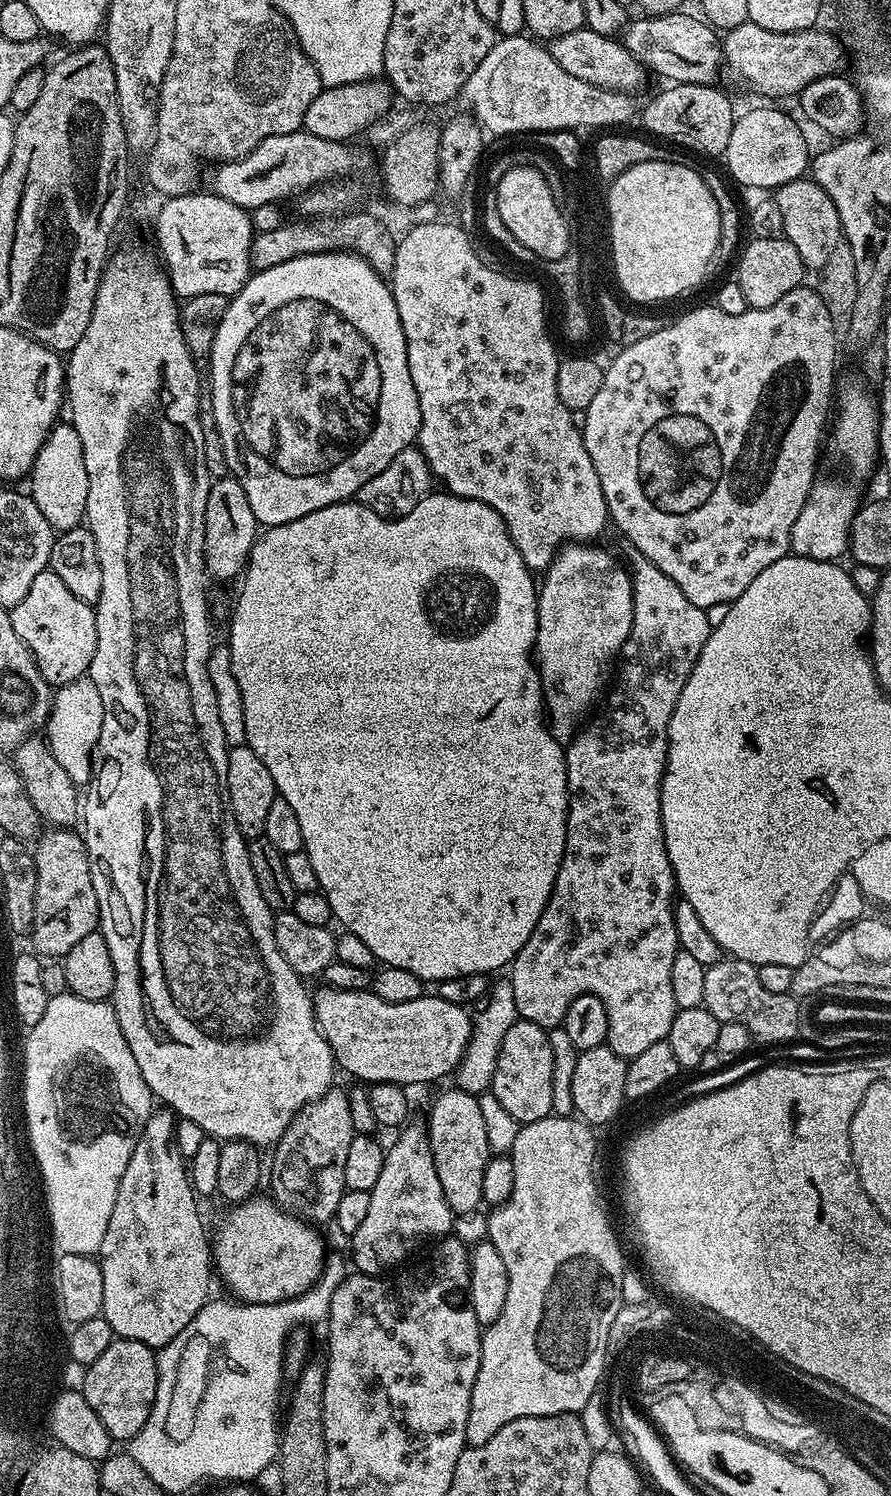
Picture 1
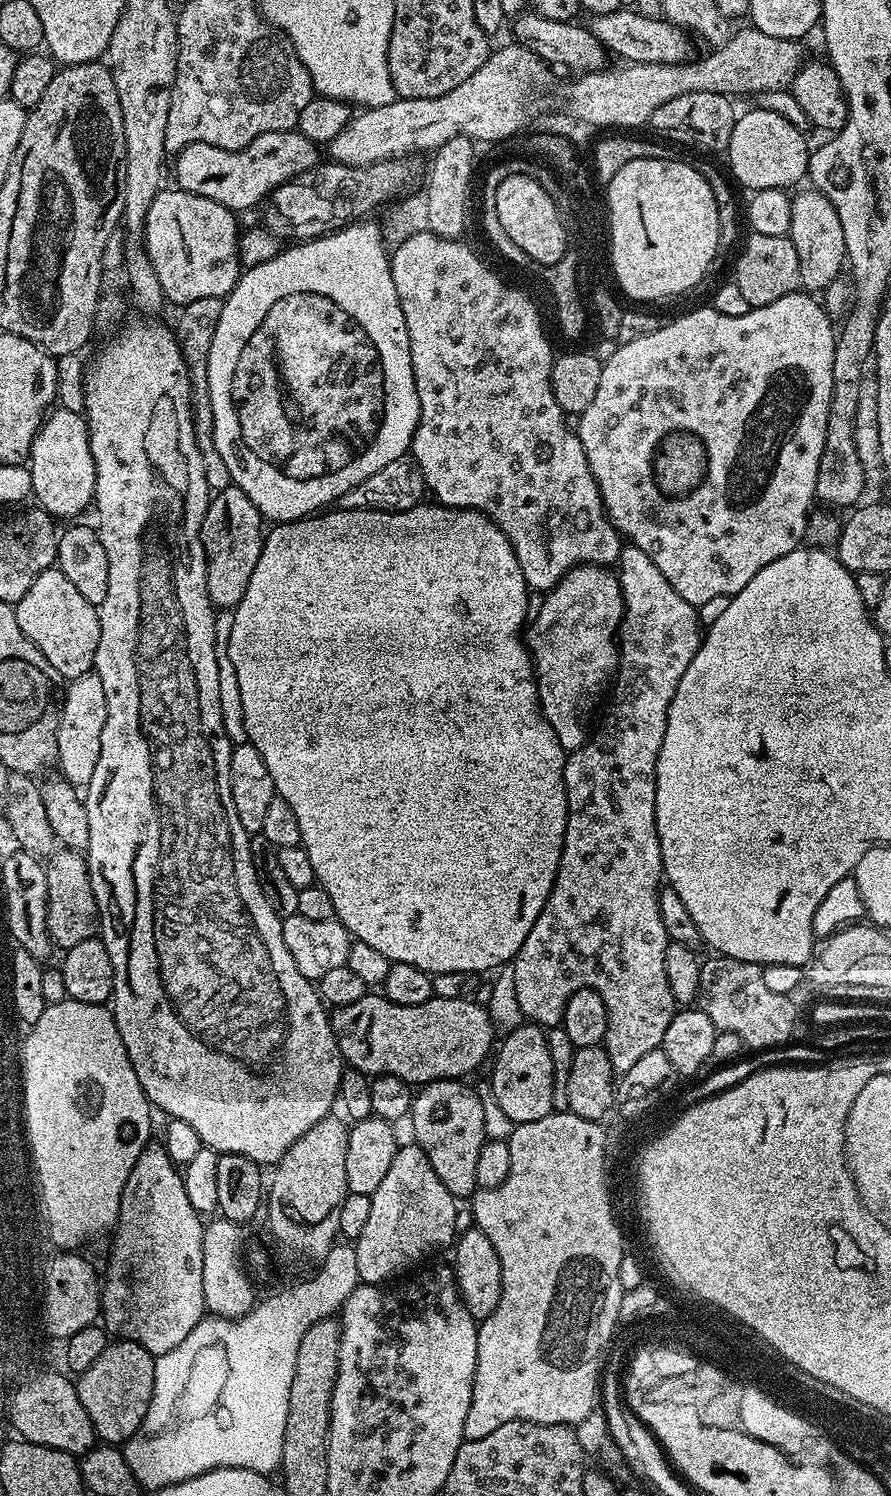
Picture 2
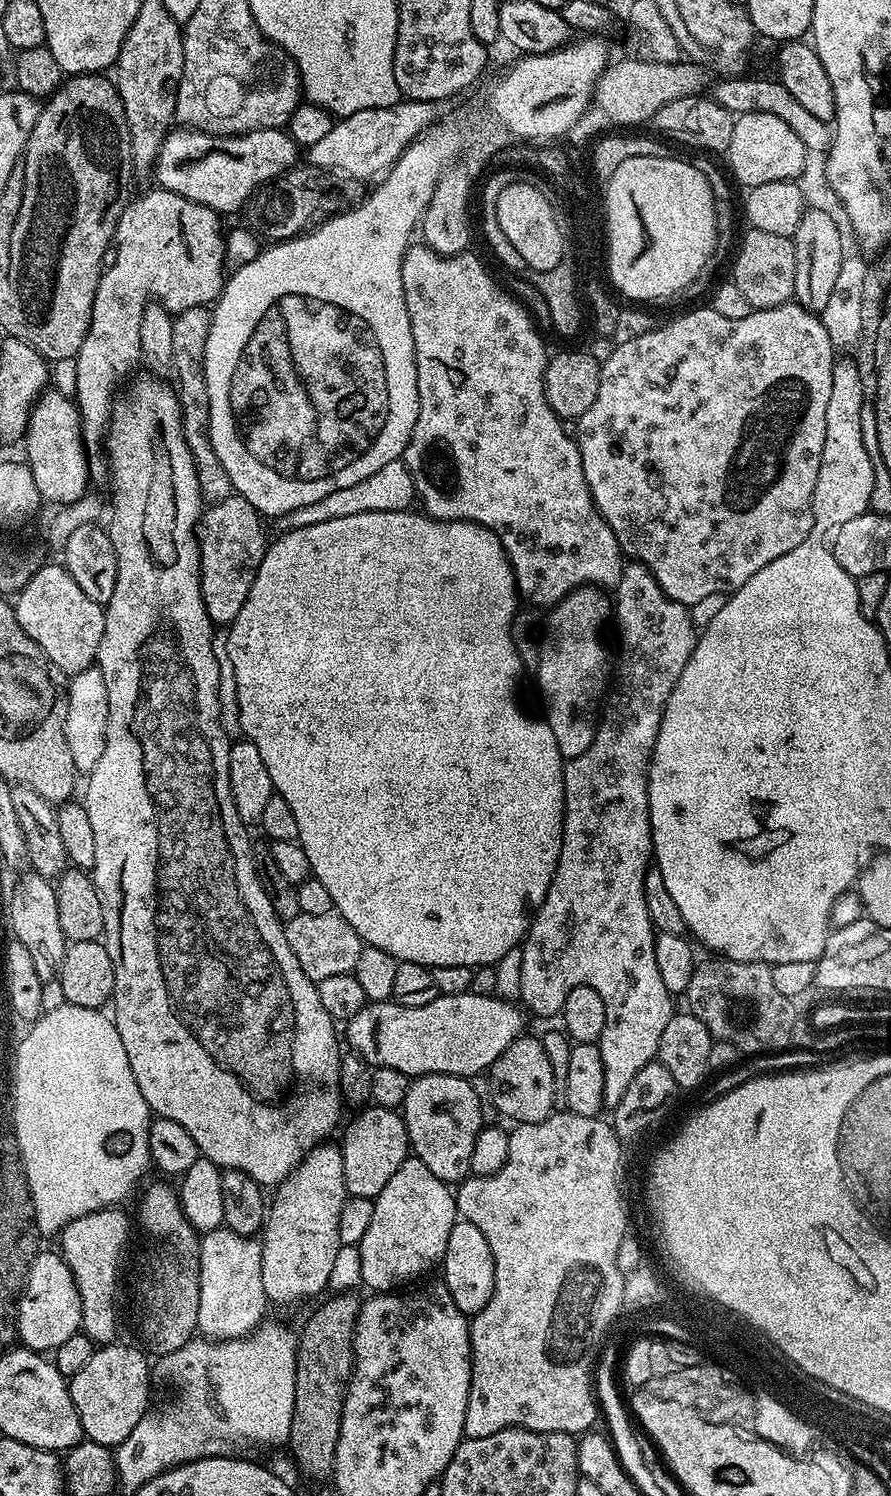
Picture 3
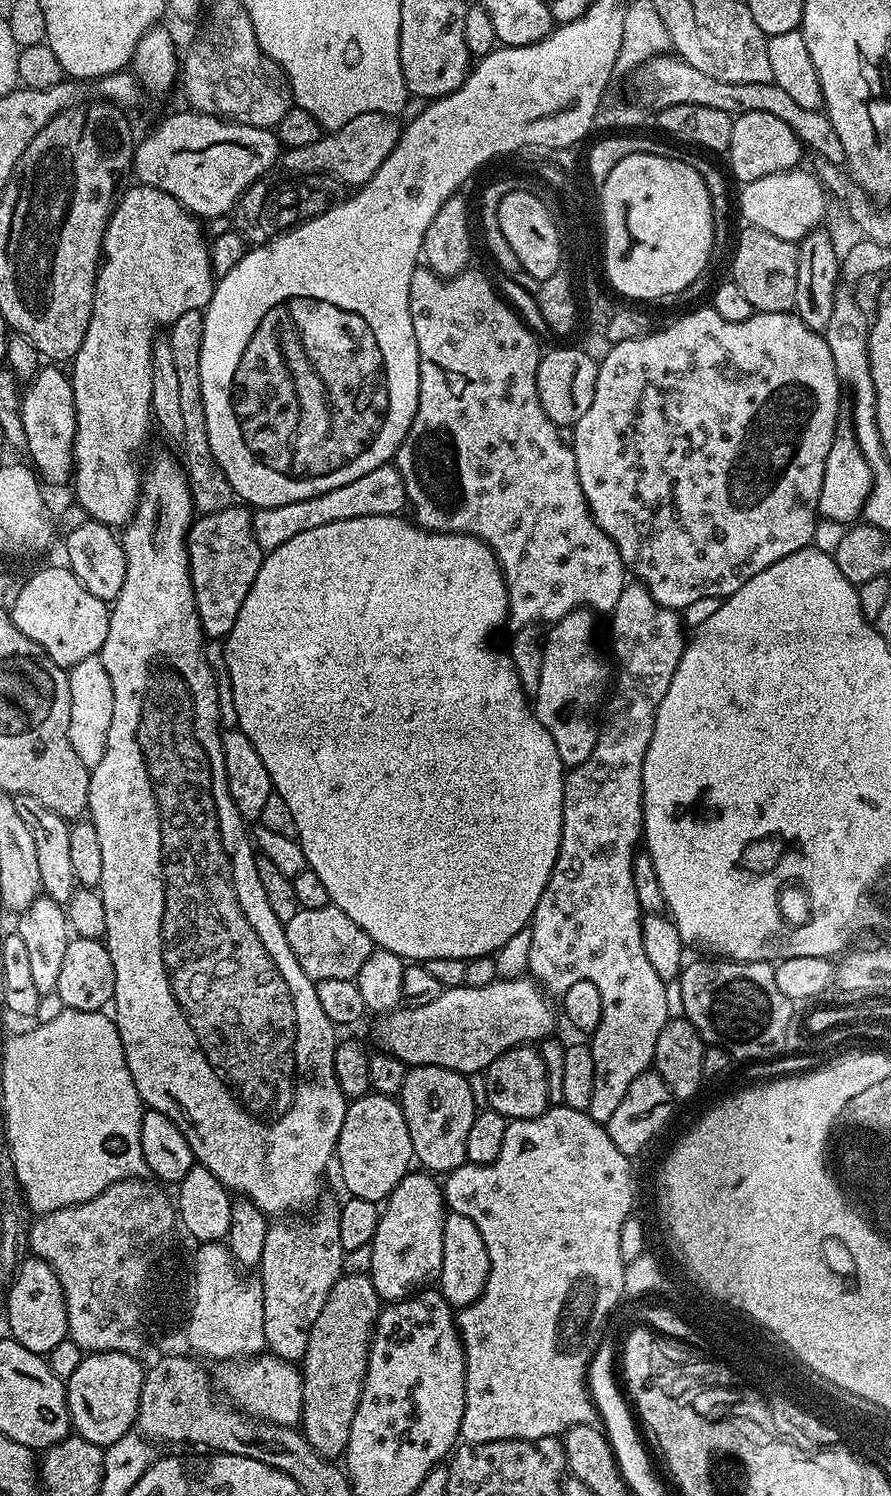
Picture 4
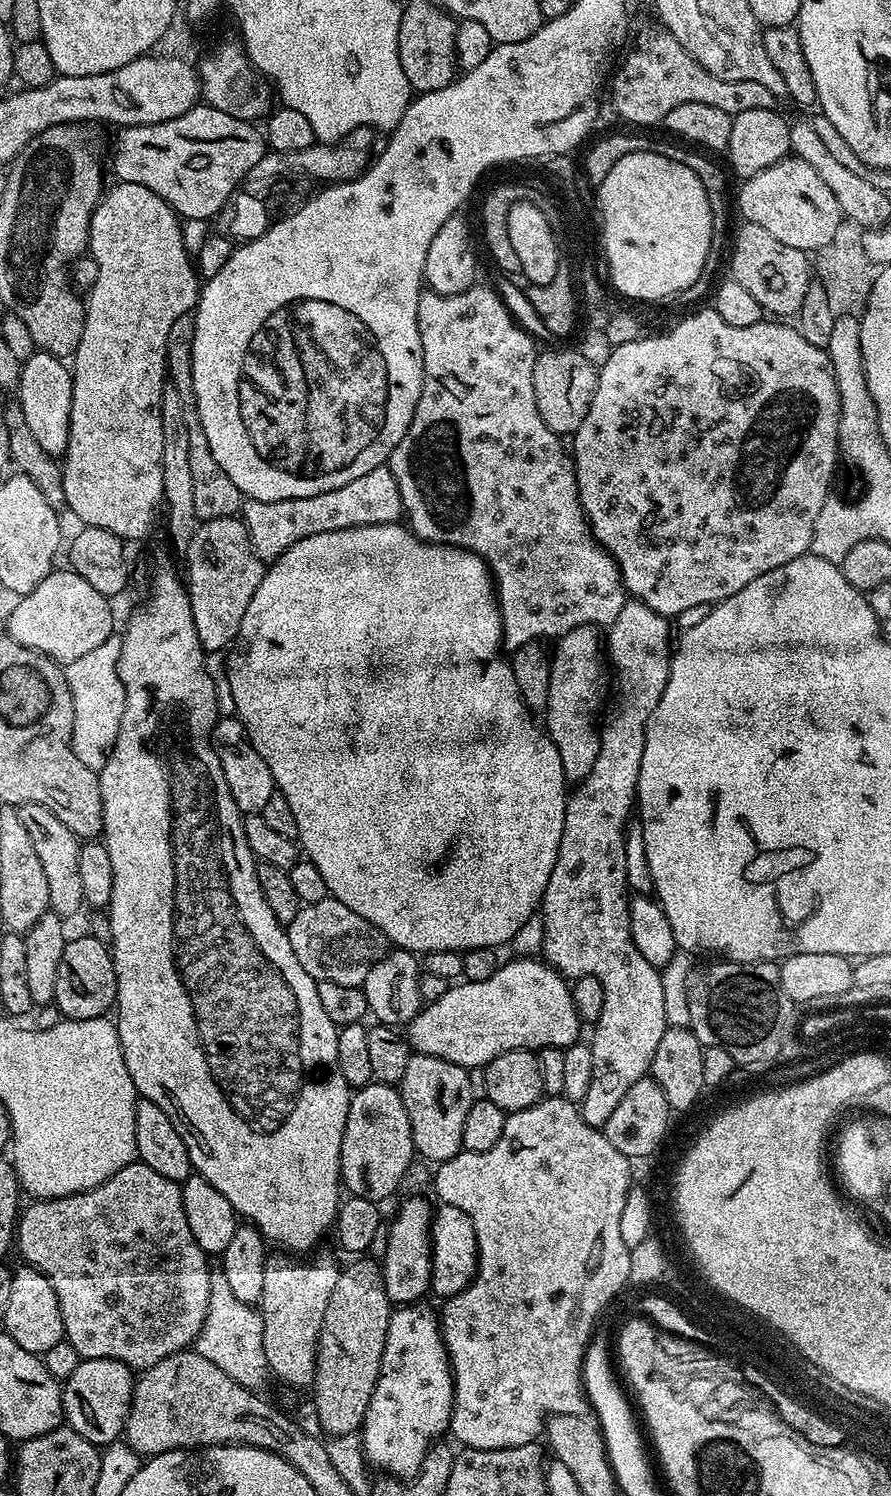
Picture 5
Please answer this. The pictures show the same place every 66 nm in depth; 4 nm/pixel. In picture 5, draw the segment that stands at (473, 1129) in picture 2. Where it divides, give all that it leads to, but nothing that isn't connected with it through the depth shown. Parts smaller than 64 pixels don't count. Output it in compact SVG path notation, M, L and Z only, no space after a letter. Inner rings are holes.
M413 1054L410 1062L406 1062L406 1074L402 1074L398 1091L404 1098L404 1105L412 1127L412 1147L428 1160L443 1162L454 1158L462 1150L462 1130L466 1123L466 1114L470 1114L470 1106L474 1099L472 1080L469 1069L458 1066L454 1062L446 1062L442 1058Z

